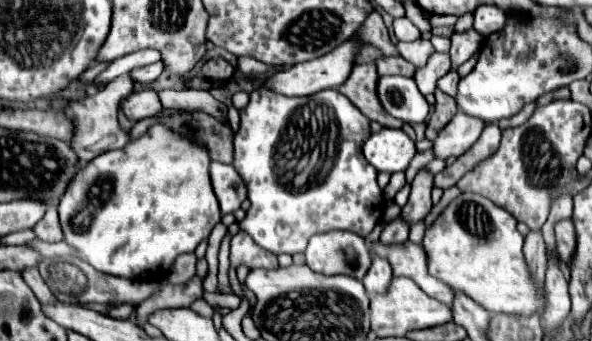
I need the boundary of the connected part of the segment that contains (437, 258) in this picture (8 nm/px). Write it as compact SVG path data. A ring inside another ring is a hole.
M476 193L456 197L436 223L426 229L422 247L428 255L428 271L456 291L464 291L490 313L544 315L546 287L532 279L522 253L524 237L516 229L516 219L490 199Z

